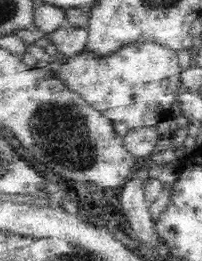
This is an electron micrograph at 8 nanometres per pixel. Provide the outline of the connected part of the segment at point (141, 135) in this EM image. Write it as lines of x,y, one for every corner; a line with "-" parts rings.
131,127
122,137
122,147
138,161
147,159
157,150
157,146
164,135
159,133
158,127

